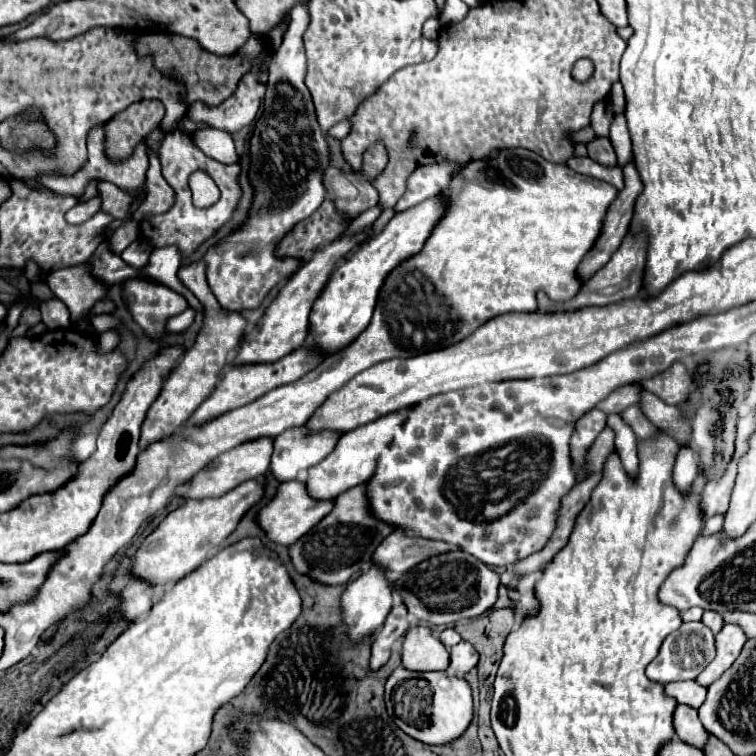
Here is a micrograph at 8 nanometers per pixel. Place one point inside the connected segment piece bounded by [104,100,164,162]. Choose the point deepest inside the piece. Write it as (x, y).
(124, 132)

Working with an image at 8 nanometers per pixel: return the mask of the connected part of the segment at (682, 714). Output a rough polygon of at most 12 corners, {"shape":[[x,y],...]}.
{"shape":[[676,706],[676,736],[704,748],[708,732],[698,712],[688,706]]}

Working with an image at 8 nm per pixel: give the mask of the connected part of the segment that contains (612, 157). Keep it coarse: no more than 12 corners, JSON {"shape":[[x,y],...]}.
{"shape":[[594,138],[588,156],[602,166],[616,166],[608,138]]}

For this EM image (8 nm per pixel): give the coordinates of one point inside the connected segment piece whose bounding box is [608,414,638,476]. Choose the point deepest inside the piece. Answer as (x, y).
(626, 442)

